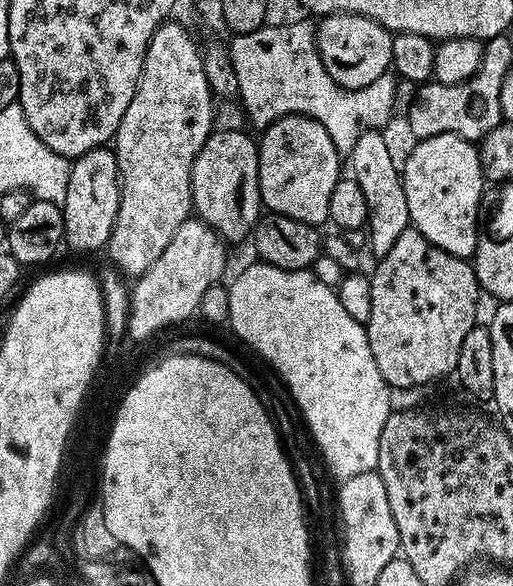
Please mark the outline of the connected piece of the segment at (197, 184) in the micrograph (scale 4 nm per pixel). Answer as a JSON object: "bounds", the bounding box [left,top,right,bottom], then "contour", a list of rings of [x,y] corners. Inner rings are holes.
{"bounds":[193,128,263,242],"contour":[[[225,128],[222,132],[214,130],[209,133],[207,142],[201,147],[193,163],[193,212],[196,219],[212,228],[225,242],[248,241],[263,215],[261,187],[257,177],[261,169],[257,164],[257,145],[258,141],[254,137],[252,140],[245,132],[236,132],[233,128]]]}

